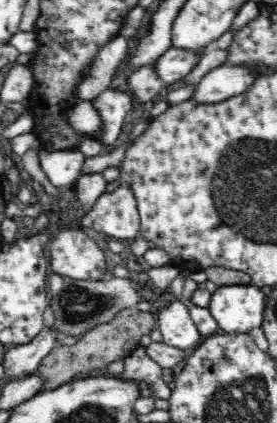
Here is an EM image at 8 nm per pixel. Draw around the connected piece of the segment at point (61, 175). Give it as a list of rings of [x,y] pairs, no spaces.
[[[76,148],[67,151],[48,151],[39,149],[39,165],[49,181],[57,188],[70,187],[71,183],[79,177],[81,167],[87,158]]]

